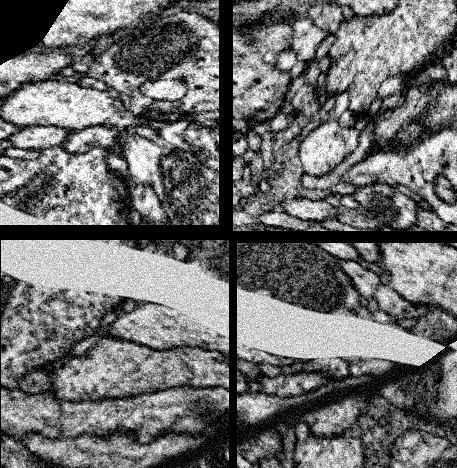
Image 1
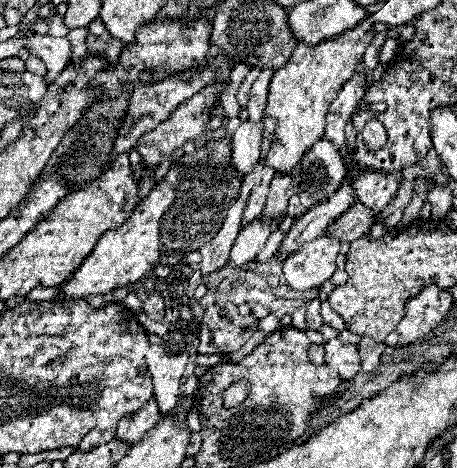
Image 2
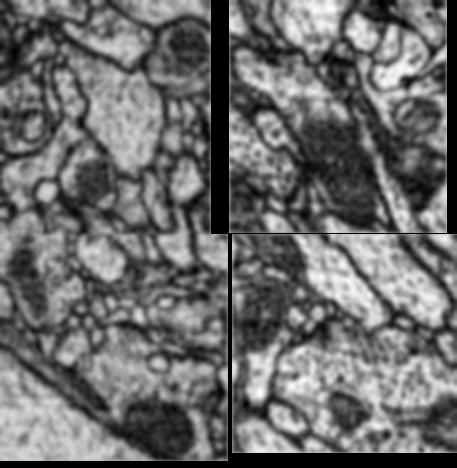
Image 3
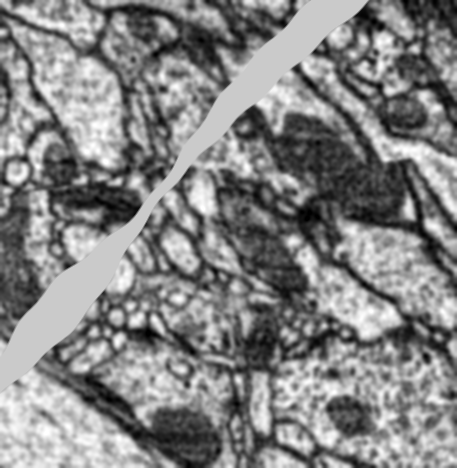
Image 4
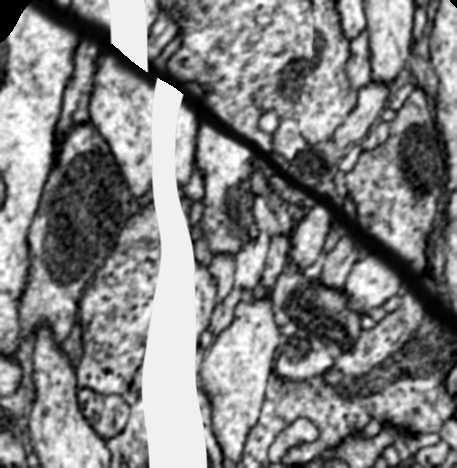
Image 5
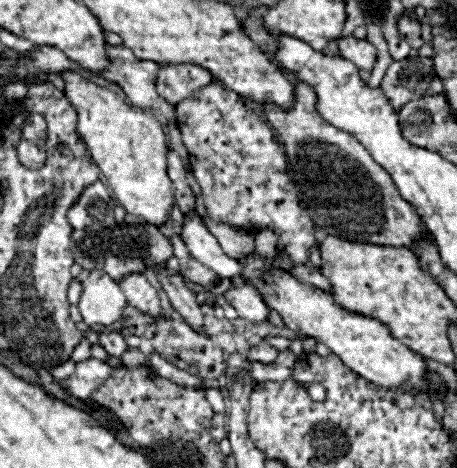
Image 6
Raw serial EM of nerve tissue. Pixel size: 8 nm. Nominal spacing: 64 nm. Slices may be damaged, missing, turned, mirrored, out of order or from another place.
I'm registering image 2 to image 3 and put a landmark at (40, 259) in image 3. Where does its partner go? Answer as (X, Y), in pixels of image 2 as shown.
(373, 277)

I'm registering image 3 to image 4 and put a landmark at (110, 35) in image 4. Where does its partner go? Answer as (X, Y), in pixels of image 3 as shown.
(162, 58)

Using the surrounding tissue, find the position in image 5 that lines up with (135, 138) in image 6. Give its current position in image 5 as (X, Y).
(228, 369)

